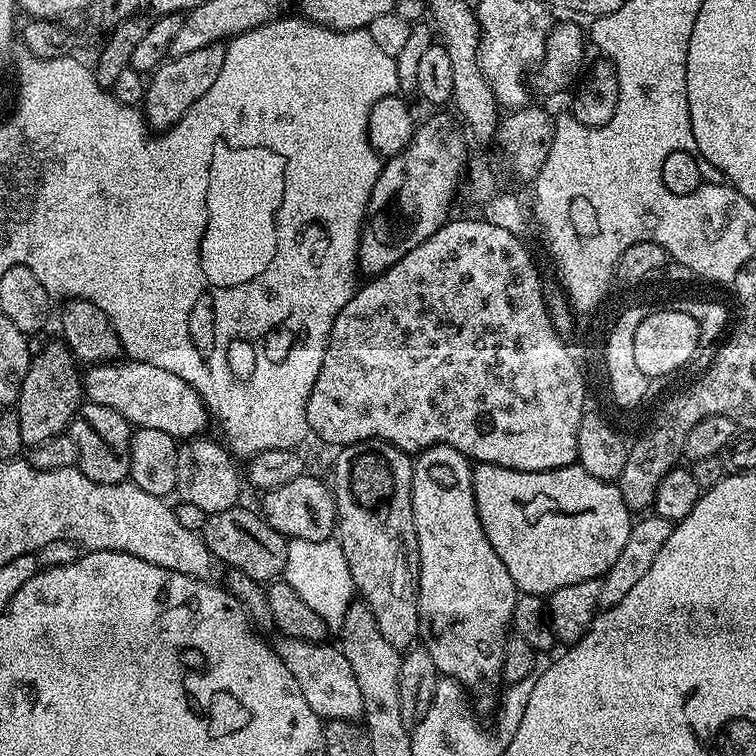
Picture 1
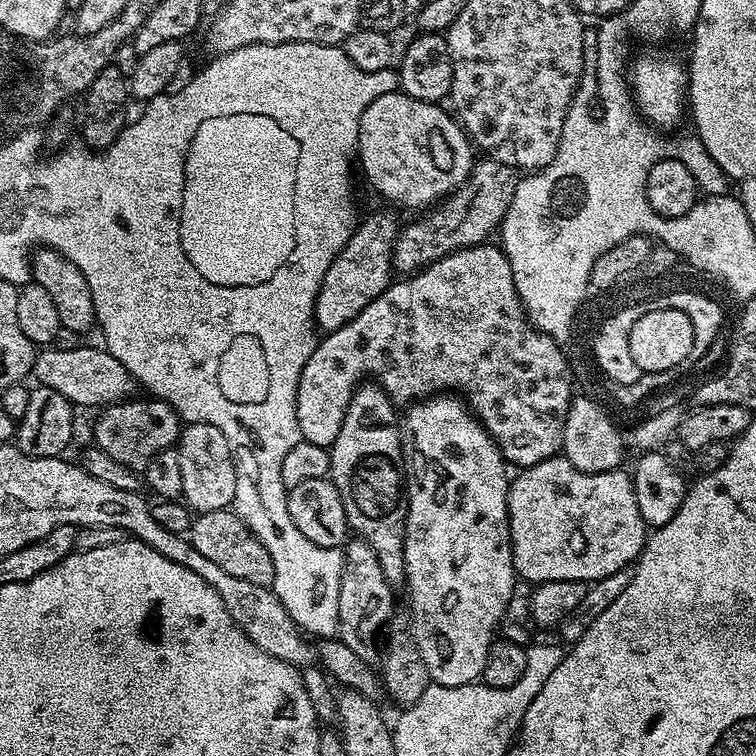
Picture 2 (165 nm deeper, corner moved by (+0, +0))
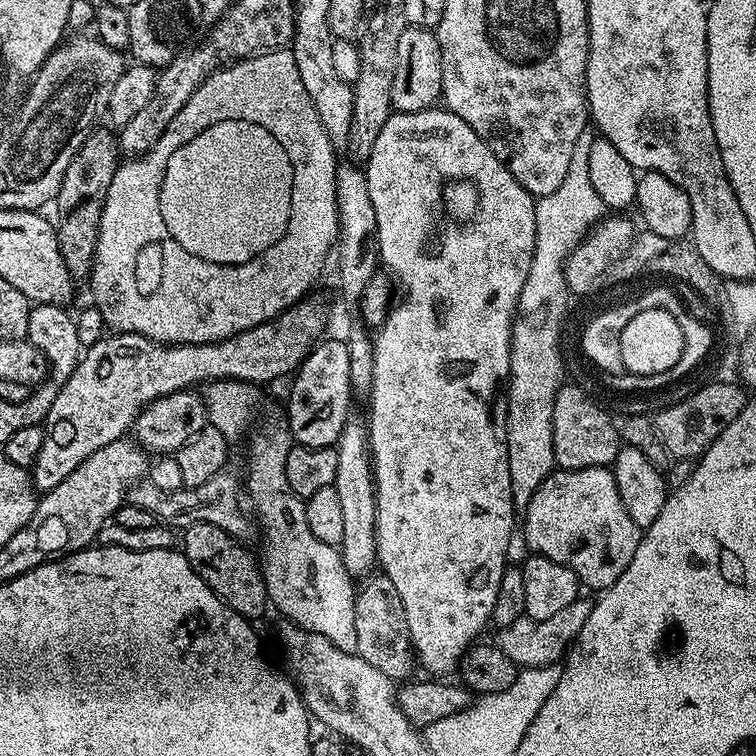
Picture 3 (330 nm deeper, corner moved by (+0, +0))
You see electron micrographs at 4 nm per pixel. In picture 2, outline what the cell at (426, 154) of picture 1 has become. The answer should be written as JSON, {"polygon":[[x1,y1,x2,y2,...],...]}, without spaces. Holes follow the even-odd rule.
{"polygon":[[376,212,357,223,348,244,338,258,330,262,330,270,326,270,326,278,318,290,314,319,321,333,338,330,346,326,346,322,358,318,358,314,362,314,362,310,366,310,366,306,393,283,392,251,397,231,398,223,388,212]]}

